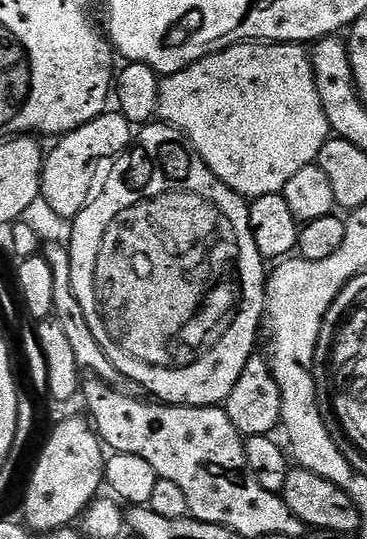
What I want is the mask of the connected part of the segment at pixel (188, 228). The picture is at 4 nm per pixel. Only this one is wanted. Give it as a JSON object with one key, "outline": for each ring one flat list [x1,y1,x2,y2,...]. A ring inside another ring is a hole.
{"outline":[[160,120,142,125,136,131,129,149,120,154,108,170,105,183,103,178,89,203,72,219,73,231,67,237,71,256,71,288,83,308,83,313,87,315,87,324,91,324,95,340,101,345,111,364,115,364,122,379,129,381,130,378,135,385,146,390,146,395,171,406,221,406,228,398,231,388,235,388,235,380,239,380,247,360,254,357,253,345,257,342,261,314,263,318,267,310,267,262,261,257,259,248,255,248,249,223,250,203,227,184,223,184,223,180,215,177,182,130,176,130,168,122]]}

